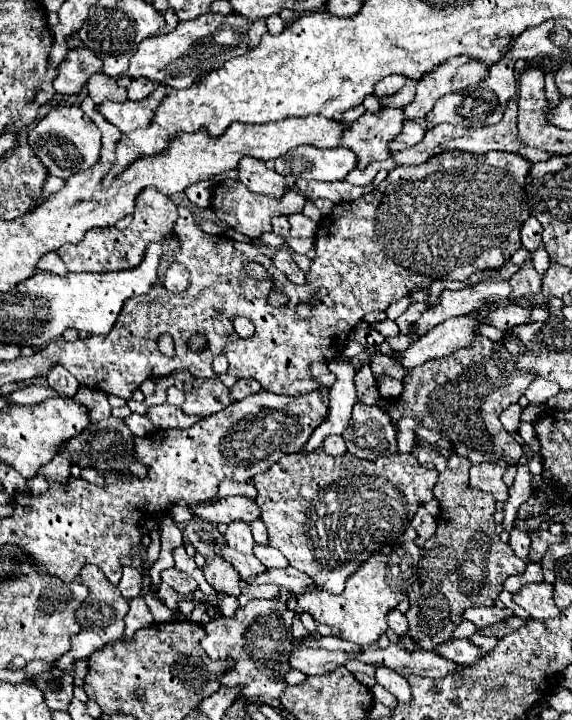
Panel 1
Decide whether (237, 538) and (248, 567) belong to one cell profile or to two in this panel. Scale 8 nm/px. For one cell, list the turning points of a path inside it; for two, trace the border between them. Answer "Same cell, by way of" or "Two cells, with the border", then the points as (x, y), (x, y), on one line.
Two cells, with the border (227, 547), (230, 547), (234, 550), (239, 550), (244, 554), (253, 553)

